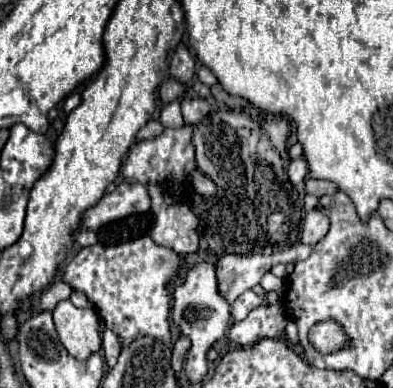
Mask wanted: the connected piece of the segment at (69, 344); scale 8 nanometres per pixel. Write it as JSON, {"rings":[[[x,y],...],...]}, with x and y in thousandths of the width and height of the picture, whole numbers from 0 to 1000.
{"rings":[[[155,773],[135,799],[135,830],[155,887],[186,923],[216,928],[257,902],[252,830],[237,799],[196,794],[181,773]]]}

